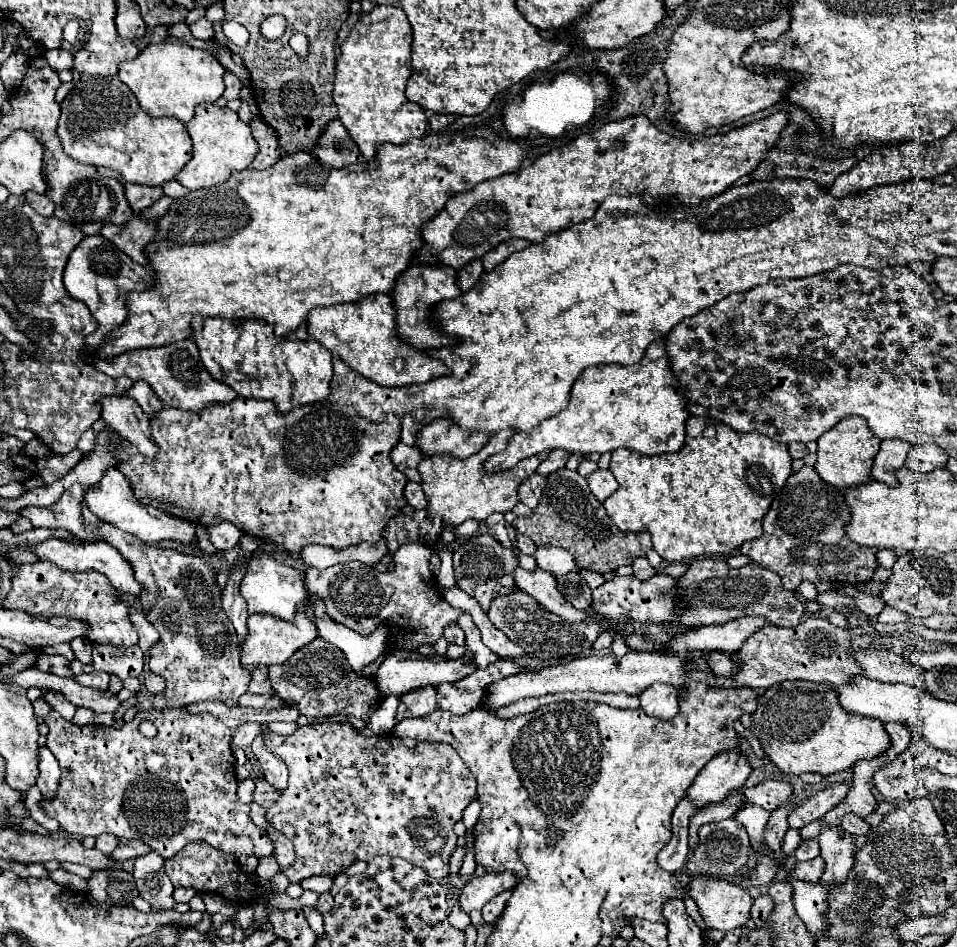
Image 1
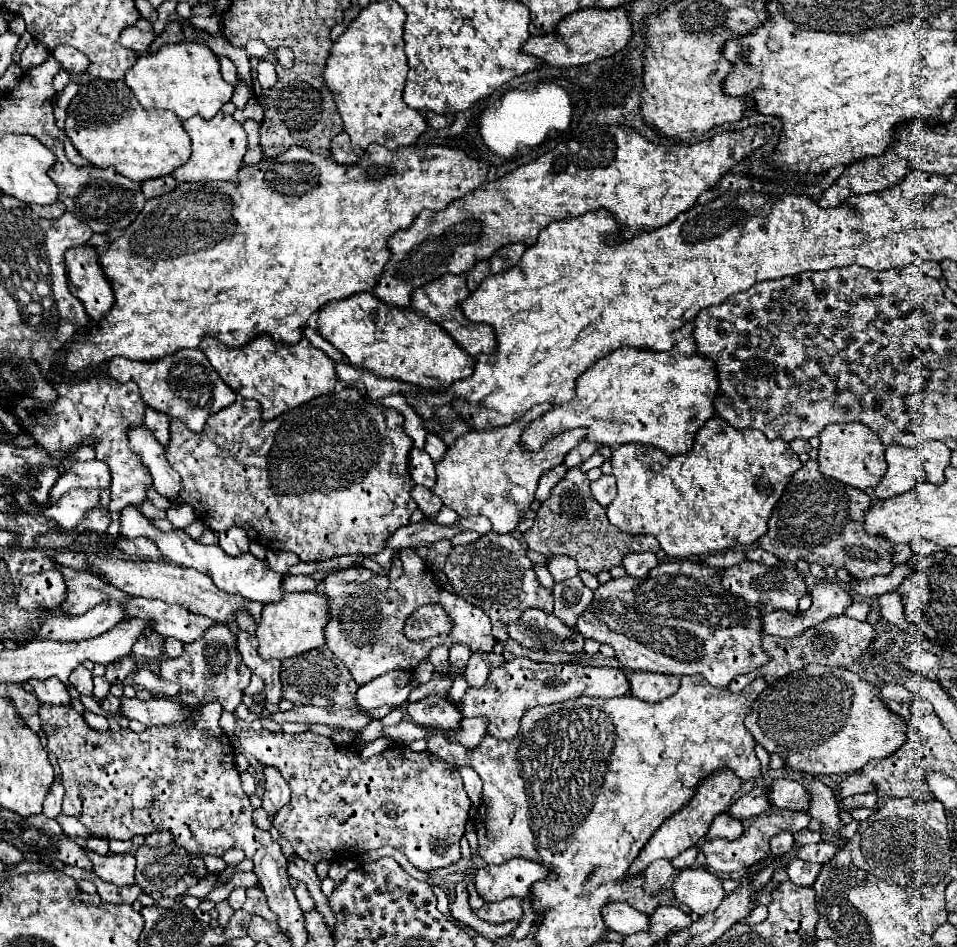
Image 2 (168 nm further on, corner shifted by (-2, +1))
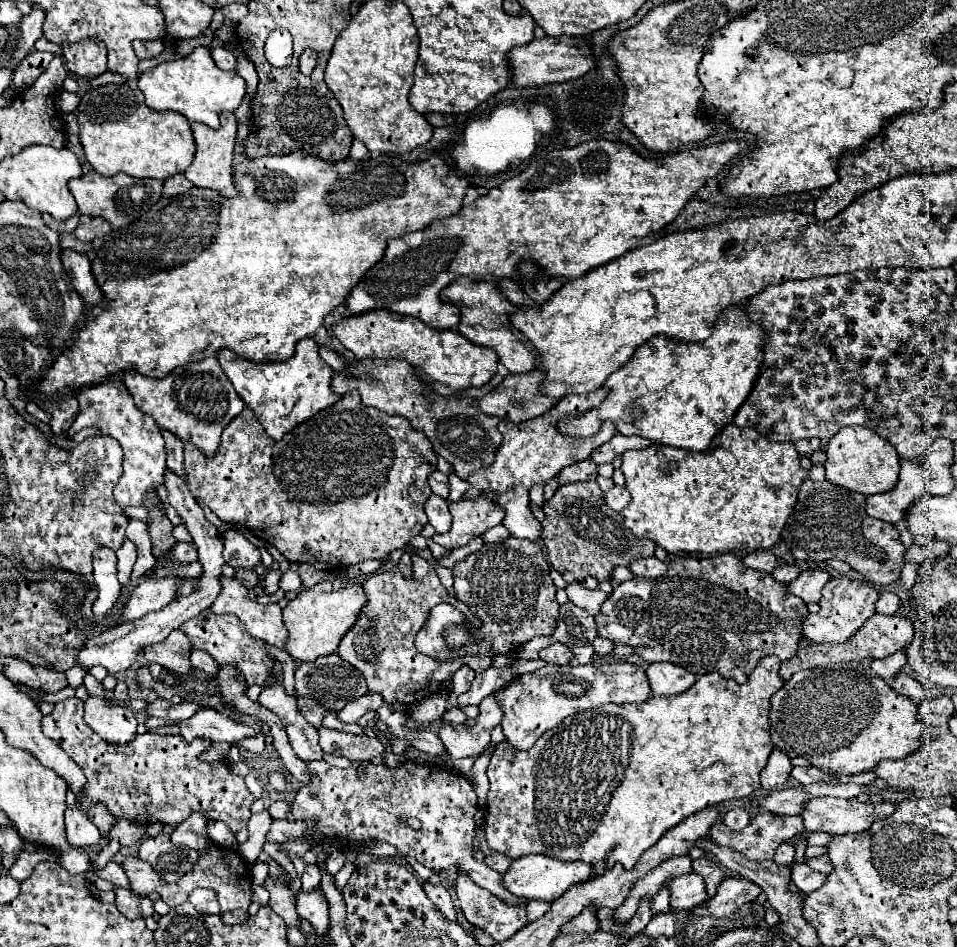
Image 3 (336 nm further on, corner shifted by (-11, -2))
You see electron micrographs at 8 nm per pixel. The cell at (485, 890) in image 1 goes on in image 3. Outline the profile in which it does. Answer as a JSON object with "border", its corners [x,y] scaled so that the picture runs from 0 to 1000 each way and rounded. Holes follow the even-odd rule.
{"border":[[[556,902],[556,904],[545,904],[545,906],[537,908],[537,912],[527,923],[527,936],[535,944],[550,948],[550,950],[579,952],[598,933],[610,931],[610,929],[617,929],[617,927],[621,927],[621,919],[612,910],[589,910],[589,908],[583,908],[583,906],[573,906],[568,902]]]}

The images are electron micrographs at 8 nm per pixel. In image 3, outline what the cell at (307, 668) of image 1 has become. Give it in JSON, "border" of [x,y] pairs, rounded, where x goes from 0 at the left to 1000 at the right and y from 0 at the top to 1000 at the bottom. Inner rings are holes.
{"border":[[[345,691],[345,693],[336,693],[330,699],[320,699],[316,701],[309,710],[309,733],[311,735],[322,735],[332,739],[336,746],[341,746],[343,750],[351,752],[357,750],[366,739],[372,739],[376,735],[380,735],[385,731],[380,714],[364,699],[359,699],[353,691]]]}

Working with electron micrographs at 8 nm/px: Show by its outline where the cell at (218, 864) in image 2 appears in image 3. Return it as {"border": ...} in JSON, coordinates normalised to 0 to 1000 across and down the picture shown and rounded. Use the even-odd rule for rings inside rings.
{"border":[[[173,879],[150,885],[144,904],[155,910],[171,931],[184,931],[190,923],[201,919],[207,908],[205,898],[180,891],[178,881]]]}

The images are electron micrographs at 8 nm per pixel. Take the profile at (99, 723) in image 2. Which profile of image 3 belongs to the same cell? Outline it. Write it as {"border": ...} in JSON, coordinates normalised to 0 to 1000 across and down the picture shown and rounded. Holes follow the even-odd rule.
{"border":[[[102,735],[88,741],[88,762],[113,786],[134,786],[142,779],[140,752],[134,746],[117,746]]]}

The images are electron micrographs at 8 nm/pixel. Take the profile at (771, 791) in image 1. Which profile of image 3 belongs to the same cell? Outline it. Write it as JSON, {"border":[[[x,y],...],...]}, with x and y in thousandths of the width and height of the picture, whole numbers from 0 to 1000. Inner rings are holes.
{"border":[[[851,843],[838,857],[842,879],[869,879],[869,881],[892,881],[903,879],[911,868],[928,864],[936,851],[932,847],[901,849],[878,843]]]}

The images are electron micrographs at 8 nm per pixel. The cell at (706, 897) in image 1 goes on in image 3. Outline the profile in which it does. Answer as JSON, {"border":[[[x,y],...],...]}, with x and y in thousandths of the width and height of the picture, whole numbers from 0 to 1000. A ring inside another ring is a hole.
{"border":[[[715,923],[711,927],[704,927],[698,933],[700,940],[700,959],[702,961],[719,961],[734,952],[738,952],[738,936],[731,923]]]}

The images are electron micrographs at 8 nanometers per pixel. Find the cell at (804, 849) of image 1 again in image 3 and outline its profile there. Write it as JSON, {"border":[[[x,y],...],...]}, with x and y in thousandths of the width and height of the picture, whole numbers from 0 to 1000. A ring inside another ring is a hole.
{"border":[[[863,902],[844,908],[844,914],[846,914],[848,919],[853,919],[853,921],[859,921],[859,923],[867,923],[867,921],[869,921],[869,910],[867,910],[867,906],[865,906]]]}

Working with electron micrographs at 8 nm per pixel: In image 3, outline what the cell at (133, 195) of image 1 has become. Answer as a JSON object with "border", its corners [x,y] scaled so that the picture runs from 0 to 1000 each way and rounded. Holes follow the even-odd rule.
{"border":[[[184,184],[184,186],[180,186],[180,188],[176,188],[176,190],[171,192],[169,205],[171,205],[171,207],[186,207],[186,205],[196,203],[201,196],[203,196],[203,194],[196,192],[196,190],[192,188],[192,184]]]}

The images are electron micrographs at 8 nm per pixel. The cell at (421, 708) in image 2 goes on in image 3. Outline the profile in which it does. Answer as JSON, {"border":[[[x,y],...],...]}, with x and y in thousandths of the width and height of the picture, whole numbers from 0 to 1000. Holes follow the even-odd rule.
{"border":[[[510,735],[502,743],[502,756],[497,760],[489,760],[487,765],[472,767],[464,765],[460,769],[460,781],[472,800],[499,800],[508,788],[512,786],[512,769],[522,765],[525,752],[518,746],[518,735]]]}

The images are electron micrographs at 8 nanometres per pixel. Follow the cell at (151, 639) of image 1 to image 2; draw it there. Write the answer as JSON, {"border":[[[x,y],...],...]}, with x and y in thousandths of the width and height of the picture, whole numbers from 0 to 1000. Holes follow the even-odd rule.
{"border":[[[172,673],[172,677],[170,677],[170,692],[175,692],[175,694],[187,694],[189,690],[191,690],[191,681],[185,675]]]}

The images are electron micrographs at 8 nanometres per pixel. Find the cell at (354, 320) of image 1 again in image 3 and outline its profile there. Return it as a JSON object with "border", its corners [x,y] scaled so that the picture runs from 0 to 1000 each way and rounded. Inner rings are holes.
{"border":[[[389,327],[385,332],[359,336],[349,342],[349,355],[372,378],[416,378],[431,384],[431,389],[454,403],[451,412],[462,418],[472,418],[479,412],[506,408],[520,389],[520,376],[514,367],[493,363],[476,348],[451,348],[435,336],[426,336],[405,327]]]}

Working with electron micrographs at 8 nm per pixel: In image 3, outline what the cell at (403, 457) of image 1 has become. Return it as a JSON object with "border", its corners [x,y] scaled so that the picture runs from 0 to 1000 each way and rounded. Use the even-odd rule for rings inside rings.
{"border":[[[454,496],[454,498],[449,501],[449,505],[447,505],[447,511],[449,511],[449,515],[451,515],[451,520],[454,520],[456,524],[468,528],[468,520],[470,520],[470,517],[468,517],[468,505],[466,505],[462,498]]]}

